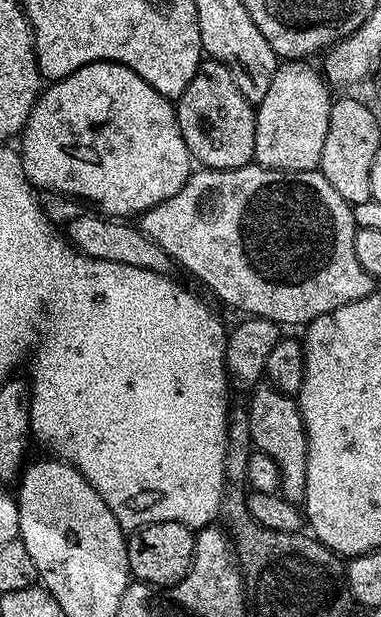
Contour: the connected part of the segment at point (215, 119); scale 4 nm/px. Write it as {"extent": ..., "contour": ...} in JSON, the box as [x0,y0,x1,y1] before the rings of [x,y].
{"extent":[175,58,256,169],"contour":[[[205,58],[200,64],[198,73],[194,73],[194,81],[186,85],[186,93],[175,100],[176,120],[182,129],[182,137],[188,146],[188,152],[193,160],[204,169],[238,169],[249,166],[255,160],[254,153],[254,129],[256,128],[256,107],[242,92],[238,90],[238,84],[234,77],[230,77],[230,69],[222,65],[216,59]]]}

